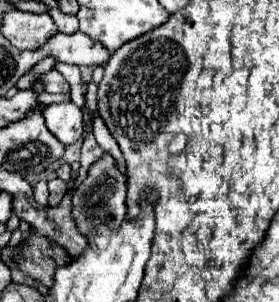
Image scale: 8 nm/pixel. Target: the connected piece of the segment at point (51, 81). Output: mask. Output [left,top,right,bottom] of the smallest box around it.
[34,68,70,92]

